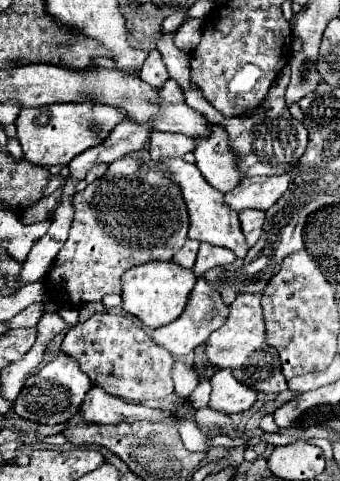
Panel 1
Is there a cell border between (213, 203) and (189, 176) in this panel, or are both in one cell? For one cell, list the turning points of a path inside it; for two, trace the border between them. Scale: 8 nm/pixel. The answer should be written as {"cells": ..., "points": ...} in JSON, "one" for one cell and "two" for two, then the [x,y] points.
{"cells":"one","points":[[201,195]]}

